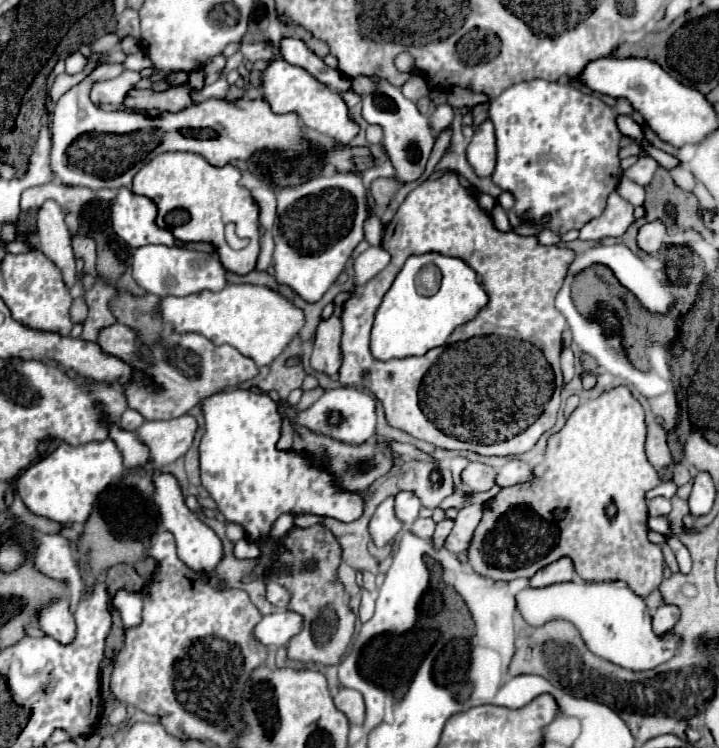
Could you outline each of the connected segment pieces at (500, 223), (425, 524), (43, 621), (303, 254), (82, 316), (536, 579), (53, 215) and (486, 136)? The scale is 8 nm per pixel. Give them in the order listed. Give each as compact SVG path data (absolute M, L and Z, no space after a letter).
M497 205L497 207L493 209L491 219L493 219L493 223L495 223L495 227L497 227L499 231L509 231L509 229L511 229L511 225L509 225L509 221L507 221L507 213L505 213L505 209L503 209L501 205Z
M417 519L411 527L409 527L411 533L419 535L421 539L431 539L433 537L433 531L435 531L435 521L433 519Z
M61 597L53 603L43 605L37 609L37 625L43 633L49 637L55 637L57 641L71 643L75 639L75 619L69 611L69 599Z
M337 173L333 177L325 175L315 177L295 189L275 189L275 195L277 195L277 219L271 229L275 239L275 253L273 253L275 281L279 285L291 287L307 303L315 303L341 275L353 249L363 241L363 221L367 219L365 185L359 175Z
M75 299L71 305L71 321L73 323L83 323L87 319L87 305L83 299Z
M563 557L551 565L547 565L547 569L541 569L539 573L535 573L529 579L529 587L547 587L553 583L563 583L563 581L571 581L575 575L571 559Z
M47 199L37 211L37 243L39 249L61 269L65 285L73 287L77 281L77 271L71 237L63 221L63 211L51 199Z
M487 119L475 127L475 135L467 147L467 161L479 177L489 177L495 169L495 129Z

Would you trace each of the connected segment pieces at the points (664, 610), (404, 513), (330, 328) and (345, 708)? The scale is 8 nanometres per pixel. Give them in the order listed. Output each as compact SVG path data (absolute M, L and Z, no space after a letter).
M663 603L653 611L653 629L659 635L663 635L665 631L671 631L677 621L679 621L679 609L675 605Z
M401 491L395 495L395 513L405 525L411 525L417 519L419 509L421 509L421 501L419 497L415 497L415 493Z
M333 315L317 327L317 339L311 353L311 367L325 375L335 375L341 365L341 319Z
M341 687L339 693L333 699L335 699L335 707L347 715L351 725L361 725L363 723L363 719L365 719L365 703L363 703L363 697L361 697L359 691Z

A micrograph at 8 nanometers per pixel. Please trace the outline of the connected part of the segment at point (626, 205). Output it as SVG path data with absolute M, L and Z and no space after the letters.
M611 193L603 215L597 217L595 221L589 221L581 229L579 239L583 239L583 241L597 241L597 239L605 239L605 237L621 239L625 235L625 231L631 227L631 223L635 221L633 209L635 207L629 201L625 201L621 195Z

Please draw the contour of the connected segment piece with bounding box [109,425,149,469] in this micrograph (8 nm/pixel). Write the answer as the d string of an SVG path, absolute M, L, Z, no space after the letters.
M111 425L109 437L119 445L119 451L123 453L123 463L127 469L143 465L147 461L149 449L135 437L135 433L123 431L119 425Z

